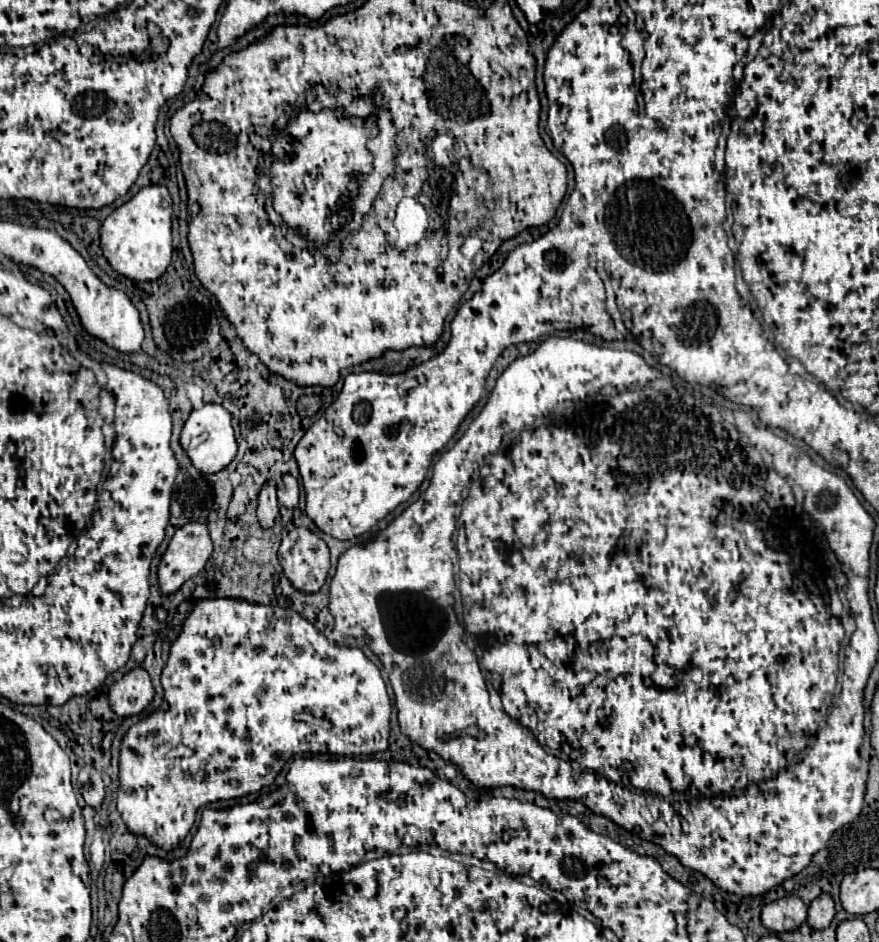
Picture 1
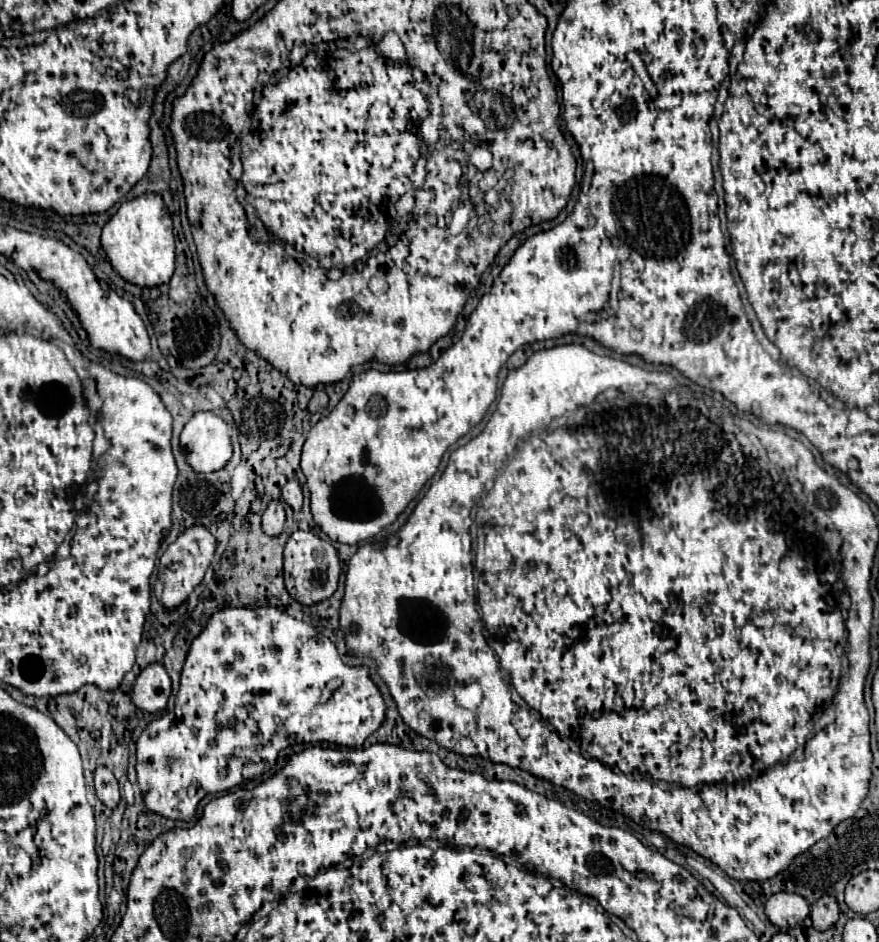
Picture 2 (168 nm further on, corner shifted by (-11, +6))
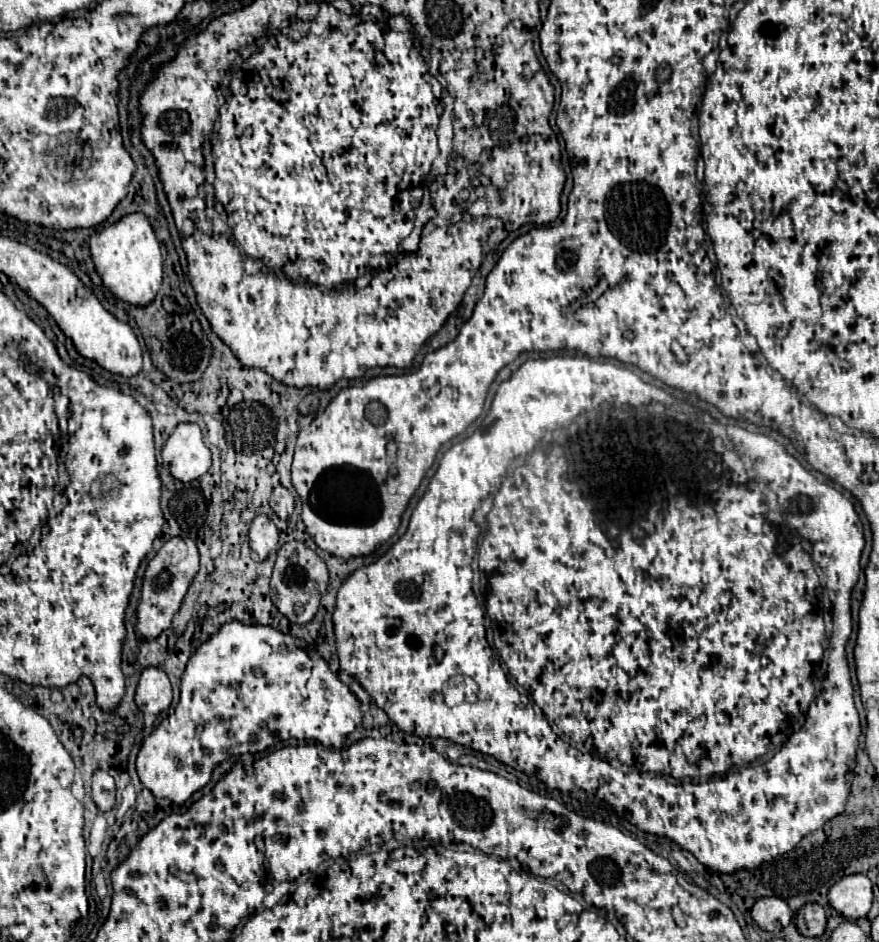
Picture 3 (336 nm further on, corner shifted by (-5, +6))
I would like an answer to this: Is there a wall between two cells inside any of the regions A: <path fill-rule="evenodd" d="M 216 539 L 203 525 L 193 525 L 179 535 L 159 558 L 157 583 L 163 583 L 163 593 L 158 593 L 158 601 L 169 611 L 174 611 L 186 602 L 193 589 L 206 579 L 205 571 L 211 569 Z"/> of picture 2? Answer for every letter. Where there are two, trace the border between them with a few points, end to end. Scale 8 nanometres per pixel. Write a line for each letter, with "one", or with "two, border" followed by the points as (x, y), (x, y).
A: one

